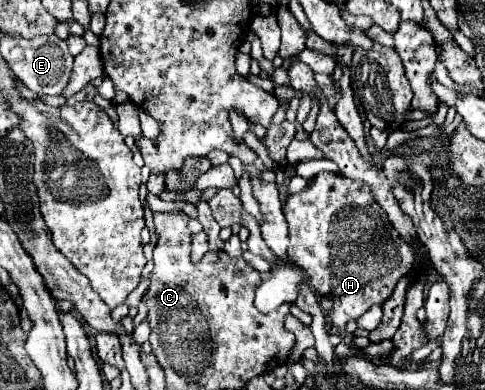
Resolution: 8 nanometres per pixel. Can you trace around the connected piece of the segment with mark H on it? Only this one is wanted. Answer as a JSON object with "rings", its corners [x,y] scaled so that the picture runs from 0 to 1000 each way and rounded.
{"rings":[[[658,441],[637,482],[596,503],[588,564],[596,574],[592,656],[633,697],[637,728],[662,759],[687,769],[674,810],[695,846],[740,821],[769,779],[790,779],[823,713],[852,687],[852,636],[827,605],[806,605],[806,574],[794,574],[765,482],[703,441]]]}

